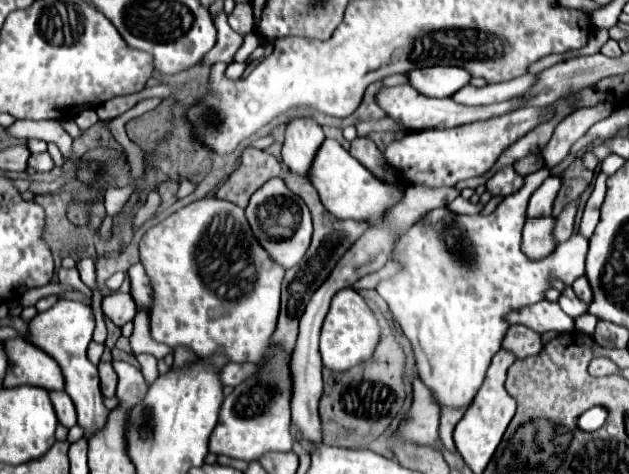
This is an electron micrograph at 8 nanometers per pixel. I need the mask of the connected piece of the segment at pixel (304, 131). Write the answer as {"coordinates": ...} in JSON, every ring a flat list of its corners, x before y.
{"coordinates":[[295,118,287,124,285,144,283,144,283,162,297,176,307,178,311,162,315,160,325,134,321,126,311,118]]}

